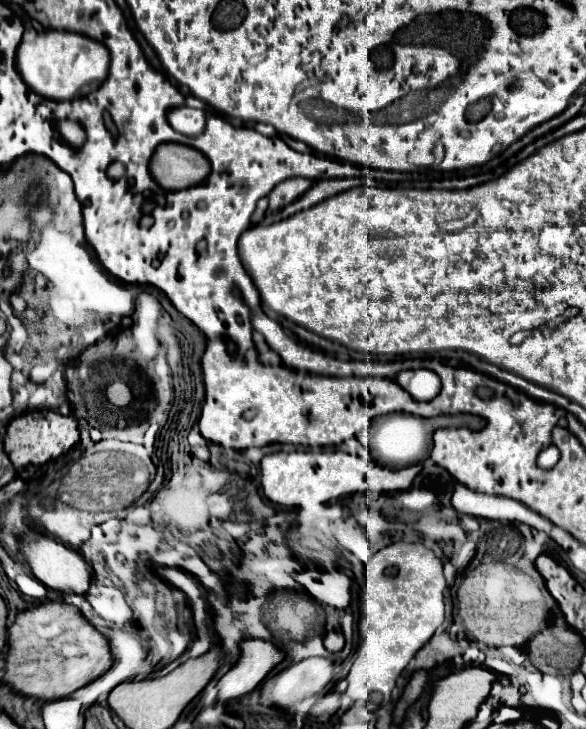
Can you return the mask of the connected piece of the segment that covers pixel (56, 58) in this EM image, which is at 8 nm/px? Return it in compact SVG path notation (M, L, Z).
M44 32L38 34L36 42L22 42L16 52L16 68L24 84L50 100L70 100L78 94L84 84L104 82L108 76L110 54L108 48L92 38L72 32Z

